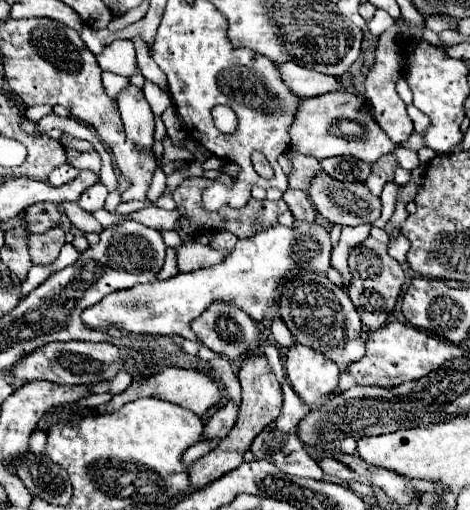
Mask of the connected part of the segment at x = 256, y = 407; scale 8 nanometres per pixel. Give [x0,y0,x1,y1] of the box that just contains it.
[190,357,282,489]

